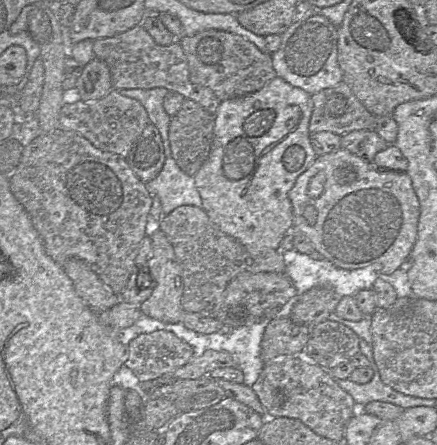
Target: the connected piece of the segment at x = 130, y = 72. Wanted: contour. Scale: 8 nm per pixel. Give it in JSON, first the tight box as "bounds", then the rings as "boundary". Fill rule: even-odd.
{"bounds":[93,24,220,116],"boundary":[[[139,24],[111,37],[93,40],[94,57],[103,61],[109,68],[113,88],[152,89],[166,88],[190,99],[215,116],[220,104],[212,90],[190,80],[186,57],[177,40],[169,45],[159,45]]]}

